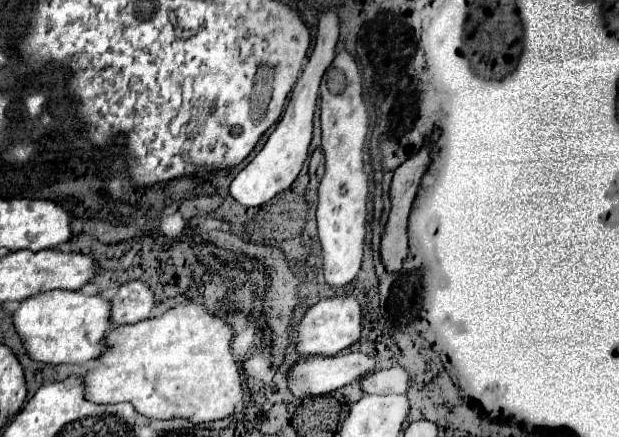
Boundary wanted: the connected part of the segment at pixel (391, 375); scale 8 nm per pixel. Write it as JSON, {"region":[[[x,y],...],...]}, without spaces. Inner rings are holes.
{"region":[[[391,367],[391,369],[379,369],[375,373],[369,373],[369,377],[361,379],[365,393],[377,393],[377,395],[401,395],[407,393],[411,383],[411,375],[405,367]]]}

